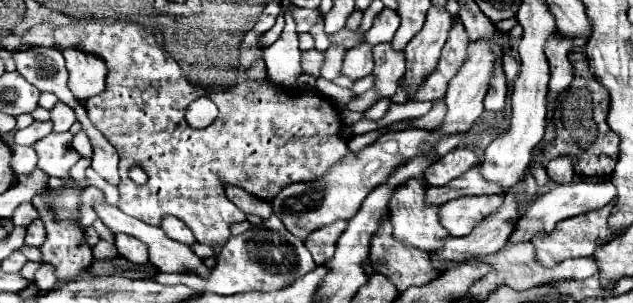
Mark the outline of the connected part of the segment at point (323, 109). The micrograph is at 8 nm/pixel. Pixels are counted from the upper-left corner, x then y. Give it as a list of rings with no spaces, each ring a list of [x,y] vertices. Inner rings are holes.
[[[74,19],[70,25],[64,27],[54,27],[52,23],[38,23],[22,35],[22,43],[26,43],[28,47],[76,47],[84,49],[86,53],[96,53],[100,59],[104,59],[104,63],[108,65],[108,85],[104,93],[88,99],[86,111],[96,129],[104,133],[104,137],[116,147],[120,155],[118,207],[126,215],[136,217],[148,225],[160,225],[164,215],[174,215],[192,229],[198,243],[216,247],[228,241],[232,223],[246,219],[246,215],[232,201],[228,201],[224,193],[224,183],[238,185],[264,201],[272,201],[272,197],[276,197],[276,193],[284,189],[284,185],[292,185],[296,181],[312,181],[312,177],[322,177],[328,165],[334,165],[336,161],[340,161],[340,157],[344,157],[344,153],[348,153],[346,141],[340,139],[344,121],[338,109],[328,99],[314,93],[288,95],[280,87],[272,87],[270,83],[256,85],[246,79],[246,69],[250,67],[250,63],[262,57],[258,39],[268,27],[270,25],[256,25],[254,29],[246,31],[238,45],[240,73],[228,85],[214,87],[196,85],[188,81],[188,75],[184,73],[180,61],[176,61],[176,57],[172,57],[172,53],[168,53],[168,49],[164,49],[160,41],[156,41],[156,35],[146,31],[144,25],[128,21],[106,23],[94,19]],[[196,93],[208,95],[220,111],[214,125],[206,129],[192,129],[188,123],[184,123],[184,109],[192,99],[196,99]],[[132,165],[140,165],[148,173],[146,185],[136,185],[128,177],[128,169]]]

